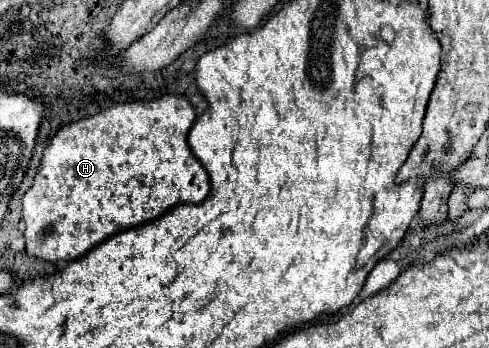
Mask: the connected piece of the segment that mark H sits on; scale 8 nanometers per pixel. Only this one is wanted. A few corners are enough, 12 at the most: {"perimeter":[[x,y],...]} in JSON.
{"perimeter":[[181,95],[57,131],[23,197],[27,253],[75,261],[209,177]]}

